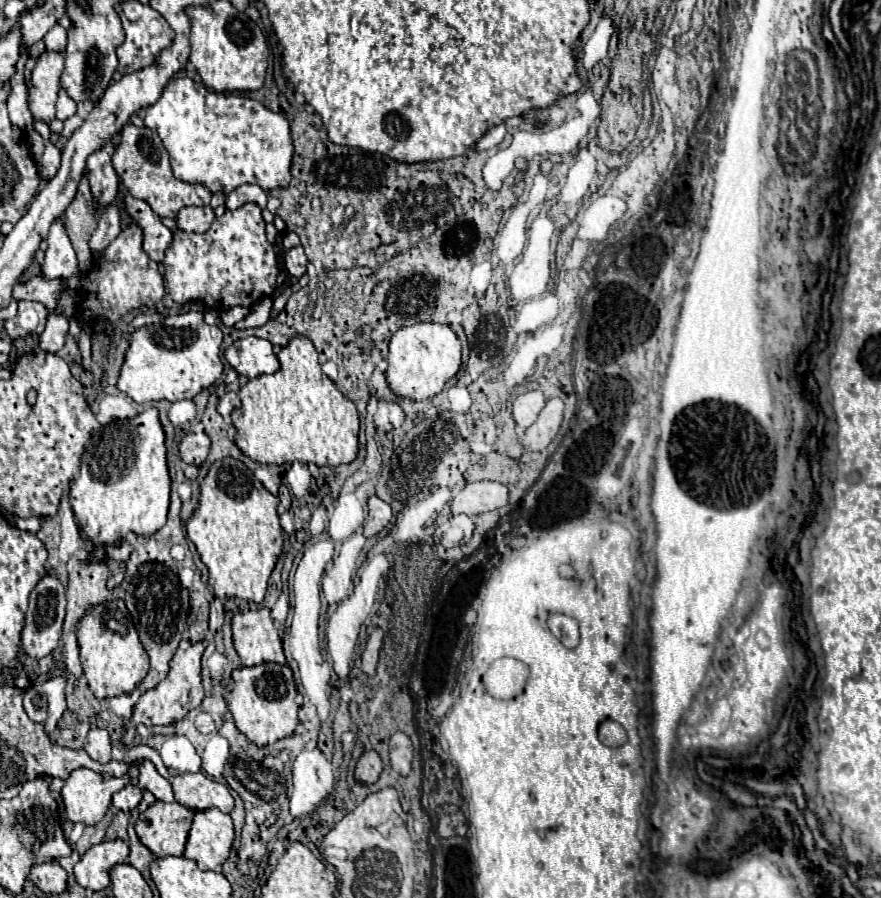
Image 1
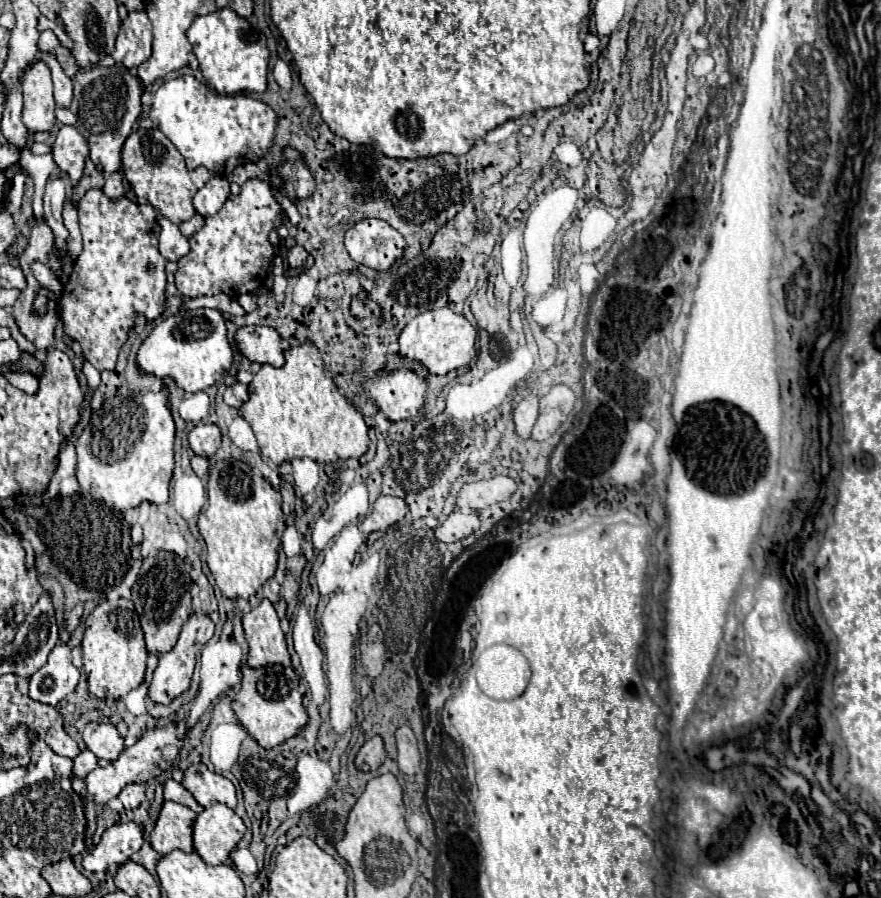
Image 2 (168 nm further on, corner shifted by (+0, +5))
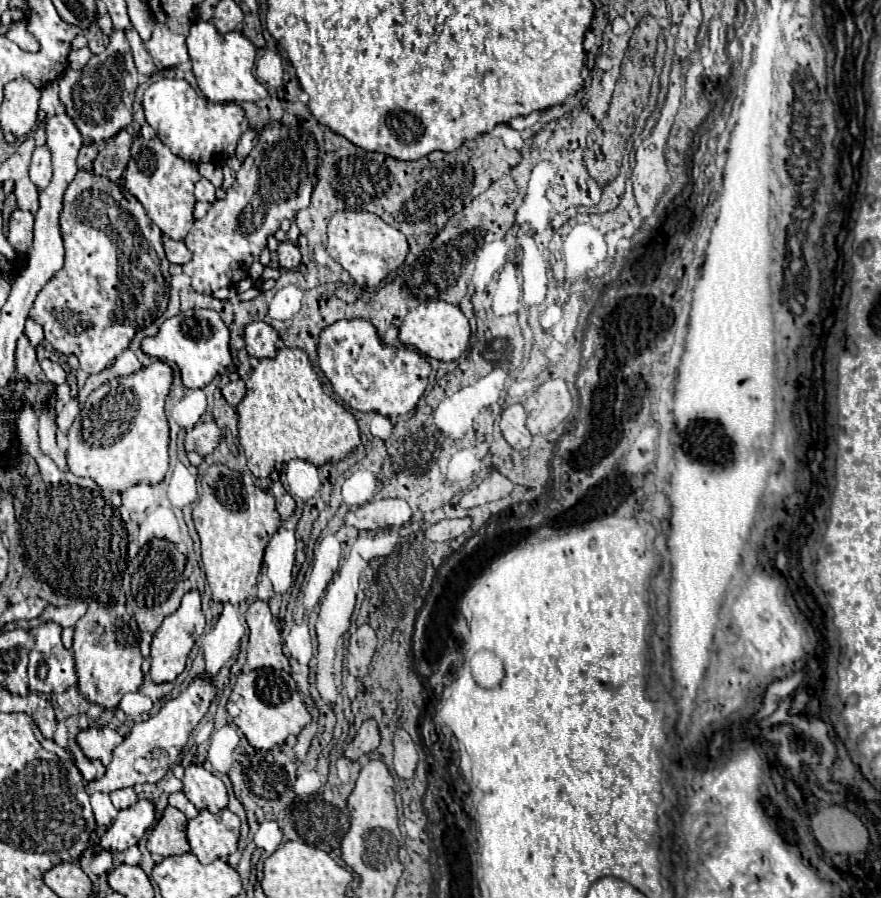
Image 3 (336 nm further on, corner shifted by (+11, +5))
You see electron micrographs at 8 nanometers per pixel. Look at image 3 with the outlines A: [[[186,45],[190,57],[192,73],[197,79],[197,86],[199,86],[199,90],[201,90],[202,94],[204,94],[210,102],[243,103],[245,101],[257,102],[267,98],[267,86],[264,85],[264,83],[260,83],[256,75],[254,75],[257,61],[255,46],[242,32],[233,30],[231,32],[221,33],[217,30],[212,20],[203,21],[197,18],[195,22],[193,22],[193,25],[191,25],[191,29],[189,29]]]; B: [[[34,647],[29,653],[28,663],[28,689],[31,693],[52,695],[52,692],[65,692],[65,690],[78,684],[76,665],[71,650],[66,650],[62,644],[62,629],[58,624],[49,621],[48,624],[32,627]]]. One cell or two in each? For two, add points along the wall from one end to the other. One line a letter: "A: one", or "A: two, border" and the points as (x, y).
A: one
B: one

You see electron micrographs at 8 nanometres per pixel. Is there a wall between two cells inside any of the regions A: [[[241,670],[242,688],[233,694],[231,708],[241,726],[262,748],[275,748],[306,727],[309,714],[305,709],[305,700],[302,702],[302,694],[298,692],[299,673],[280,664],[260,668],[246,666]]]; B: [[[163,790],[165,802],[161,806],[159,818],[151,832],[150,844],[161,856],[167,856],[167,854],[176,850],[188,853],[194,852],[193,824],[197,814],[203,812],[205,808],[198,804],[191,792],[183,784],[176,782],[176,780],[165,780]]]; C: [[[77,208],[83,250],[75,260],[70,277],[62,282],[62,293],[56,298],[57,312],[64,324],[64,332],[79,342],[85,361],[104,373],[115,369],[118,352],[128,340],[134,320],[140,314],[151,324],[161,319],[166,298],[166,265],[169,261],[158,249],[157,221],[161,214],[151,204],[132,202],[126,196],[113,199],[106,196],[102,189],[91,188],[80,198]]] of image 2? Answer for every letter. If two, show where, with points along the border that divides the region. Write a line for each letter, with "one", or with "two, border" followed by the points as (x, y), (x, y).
A: one
B: two, border (165, 801), (177, 801), (187, 805), (196, 814)
C: one

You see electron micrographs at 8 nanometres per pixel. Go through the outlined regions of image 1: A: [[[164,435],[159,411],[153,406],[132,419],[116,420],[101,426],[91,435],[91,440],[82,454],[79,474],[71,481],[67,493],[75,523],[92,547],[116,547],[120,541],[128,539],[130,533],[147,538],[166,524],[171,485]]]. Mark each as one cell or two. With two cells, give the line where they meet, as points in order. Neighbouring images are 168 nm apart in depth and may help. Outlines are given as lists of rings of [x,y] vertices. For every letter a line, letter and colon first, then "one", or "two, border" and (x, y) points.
A: one

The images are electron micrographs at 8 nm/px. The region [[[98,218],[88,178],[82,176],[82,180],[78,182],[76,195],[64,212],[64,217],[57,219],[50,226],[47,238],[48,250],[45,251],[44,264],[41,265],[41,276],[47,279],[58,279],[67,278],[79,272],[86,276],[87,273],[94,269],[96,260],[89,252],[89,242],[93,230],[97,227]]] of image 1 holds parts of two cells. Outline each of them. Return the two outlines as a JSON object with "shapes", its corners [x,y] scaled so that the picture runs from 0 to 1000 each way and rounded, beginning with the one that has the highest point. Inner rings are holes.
{"shapes":[[[[93,196],[93,200],[89,203],[86,217],[73,236],[72,251],[86,281],[90,303],[95,307],[102,304],[109,294],[108,287],[101,281],[101,269],[106,256],[110,253],[111,243],[100,198]]],[[[72,243],[65,244],[56,255],[54,278],[51,280],[47,307],[53,311],[76,310],[90,304],[90,291],[82,269],[72,251]]]]}

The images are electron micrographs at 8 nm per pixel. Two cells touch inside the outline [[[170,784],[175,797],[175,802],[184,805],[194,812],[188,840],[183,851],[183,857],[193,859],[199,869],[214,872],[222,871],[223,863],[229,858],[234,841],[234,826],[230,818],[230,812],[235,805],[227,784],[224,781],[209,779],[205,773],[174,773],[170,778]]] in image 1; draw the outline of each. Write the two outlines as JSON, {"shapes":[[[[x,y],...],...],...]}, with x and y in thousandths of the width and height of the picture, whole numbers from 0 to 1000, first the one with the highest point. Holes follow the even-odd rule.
{"shapes":[[[[198,861],[193,873],[199,893],[218,903],[250,901],[251,905],[261,906],[267,896],[258,873],[254,870],[237,867],[233,861]]],[[[250,901],[220,904],[208,954],[219,957],[232,970],[252,970],[267,932],[263,916],[261,906],[251,905]]]]}

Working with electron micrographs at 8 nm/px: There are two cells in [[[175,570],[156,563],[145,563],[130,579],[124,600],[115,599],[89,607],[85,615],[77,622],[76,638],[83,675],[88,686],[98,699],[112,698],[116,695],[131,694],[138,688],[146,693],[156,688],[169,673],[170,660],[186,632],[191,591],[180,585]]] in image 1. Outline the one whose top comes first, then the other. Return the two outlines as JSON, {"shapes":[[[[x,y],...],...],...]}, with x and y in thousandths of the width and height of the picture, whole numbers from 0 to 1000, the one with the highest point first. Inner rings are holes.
{"shapes":[[[[165,627],[148,645],[143,655],[141,670],[150,686],[152,699],[159,710],[159,716],[169,733],[169,746],[161,761],[157,763],[159,772],[166,772],[177,766],[192,749],[193,735],[203,716],[208,714],[211,704],[215,683],[217,682],[215,666],[217,658],[204,651],[199,635],[177,627]]],[[[138,667],[101,676],[87,693],[86,710],[94,752],[111,778],[149,773],[169,746],[169,733],[152,699],[150,686]]]]}

